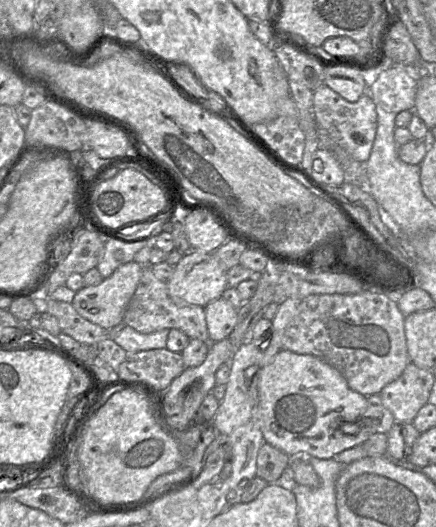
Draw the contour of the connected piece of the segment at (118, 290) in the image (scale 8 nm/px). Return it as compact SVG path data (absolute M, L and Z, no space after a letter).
M136 261L120 265L99 285L85 286L76 292L72 305L85 319L109 330L123 322L125 310L141 279L143 266Z

